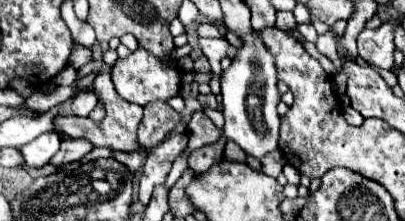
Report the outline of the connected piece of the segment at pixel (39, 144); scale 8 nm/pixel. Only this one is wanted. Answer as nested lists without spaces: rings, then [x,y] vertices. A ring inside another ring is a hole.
[[[49,131],[49,133],[39,135],[35,141],[23,145],[19,151],[25,157],[25,163],[29,167],[43,167],[59,151],[59,145],[61,145],[59,137],[53,131]]]

